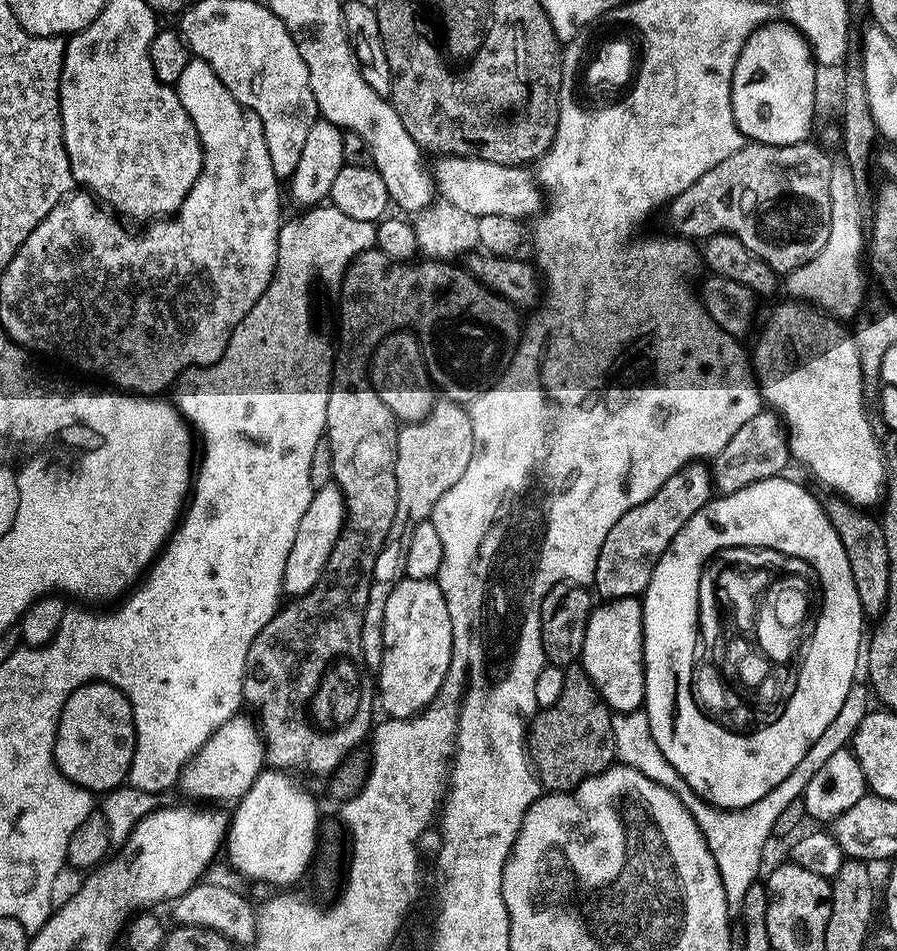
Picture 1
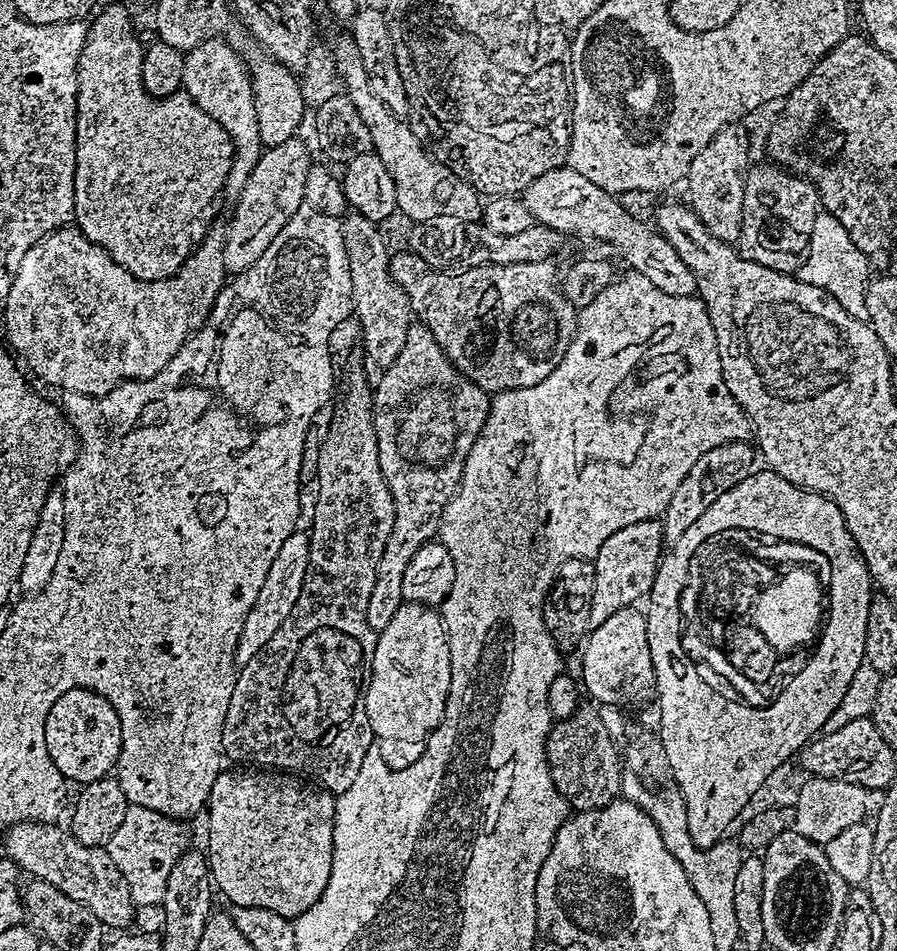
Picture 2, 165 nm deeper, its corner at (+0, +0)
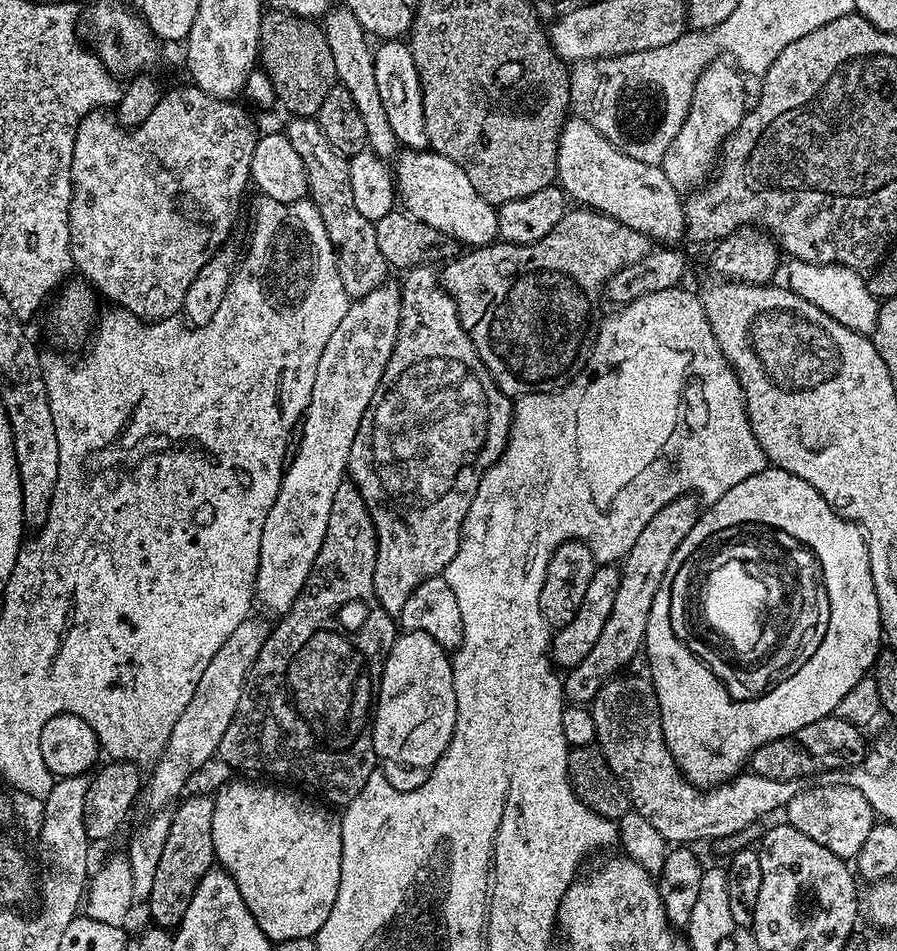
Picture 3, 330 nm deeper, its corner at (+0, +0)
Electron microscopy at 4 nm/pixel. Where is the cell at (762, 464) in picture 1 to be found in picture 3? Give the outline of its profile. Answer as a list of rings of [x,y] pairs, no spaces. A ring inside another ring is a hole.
[[[689,494],[670,502],[650,518],[646,530],[638,536],[638,542],[628,551],[622,561],[620,585],[614,598],[614,610],[602,628],[594,650],[582,662],[567,671],[563,679],[565,699],[572,704],[585,705],[595,699],[601,686],[616,673],[619,673],[636,655],[641,655],[646,638],[646,626],[650,610],[658,603],[656,596],[660,587],[665,587],[666,577],[672,568],[672,559],[682,541],[692,536],[692,528],[702,515],[702,508],[696,505],[697,497]]]

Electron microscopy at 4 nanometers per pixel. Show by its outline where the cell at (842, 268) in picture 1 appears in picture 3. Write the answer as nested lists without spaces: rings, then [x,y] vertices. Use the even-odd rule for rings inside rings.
[[[791,261],[789,263],[789,288],[800,297],[806,298],[814,306],[818,306],[836,321],[848,329],[858,333],[871,335],[876,329],[877,316],[880,313],[879,299],[868,288],[867,279],[857,269],[842,267],[841,264],[814,264]]]

